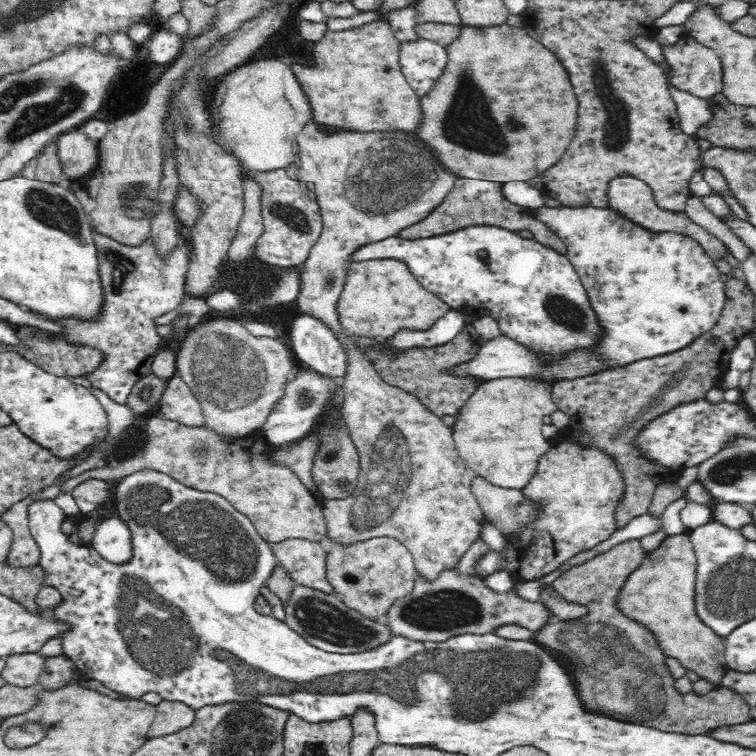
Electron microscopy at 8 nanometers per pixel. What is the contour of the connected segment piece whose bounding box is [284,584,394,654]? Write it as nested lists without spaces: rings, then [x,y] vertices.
[[[298,584],[292,589],[290,600],[284,606],[284,611],[285,624],[308,644],[324,652],[334,654],[366,652],[366,650],[374,650],[382,644],[390,643],[394,636],[389,626],[382,626],[375,620],[366,619],[360,612],[346,607],[339,596]]]

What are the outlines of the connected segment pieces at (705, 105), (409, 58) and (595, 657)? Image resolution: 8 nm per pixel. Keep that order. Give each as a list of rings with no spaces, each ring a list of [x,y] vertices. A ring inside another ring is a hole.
[[[673,91],[672,98],[677,106],[677,113],[680,117],[680,127],[686,135],[694,136],[696,130],[708,121],[712,120],[712,111],[709,102],[698,100],[689,92]]]
[[[424,38],[401,42],[399,47],[399,63],[406,82],[419,97],[427,95],[446,68],[446,49]]]
[[[639,539],[624,541],[600,553],[597,557],[592,557],[582,564],[565,570],[559,577],[554,577],[551,588],[555,590],[555,594],[562,597],[564,601],[586,607],[588,614],[586,618],[560,621],[555,620],[553,612],[550,611],[553,621],[536,632],[535,642],[549,648],[561,662],[568,666],[585,710],[598,712],[616,720],[658,729],[658,731],[682,735],[708,735],[719,726],[734,726],[734,724],[748,722],[751,720],[749,704],[741,694],[731,688],[718,686],[705,695],[696,695],[693,690],[688,694],[676,691],[675,679],[672,678],[665,664],[667,657],[658,646],[654,634],[646,626],[635,622],[619,610],[617,599],[620,597],[620,590],[630,574],[647,558],[647,553]]]

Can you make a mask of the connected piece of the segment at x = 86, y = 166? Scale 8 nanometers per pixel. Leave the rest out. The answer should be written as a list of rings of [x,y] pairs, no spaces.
[[[77,128],[57,139],[58,159],[70,180],[82,180],[97,172],[99,166],[98,140],[90,139]]]

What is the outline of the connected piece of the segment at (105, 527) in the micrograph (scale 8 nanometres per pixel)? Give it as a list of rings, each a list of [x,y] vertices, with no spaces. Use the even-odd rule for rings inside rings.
[[[118,516],[97,524],[90,546],[114,564],[122,564],[132,556],[132,535],[126,523]]]

